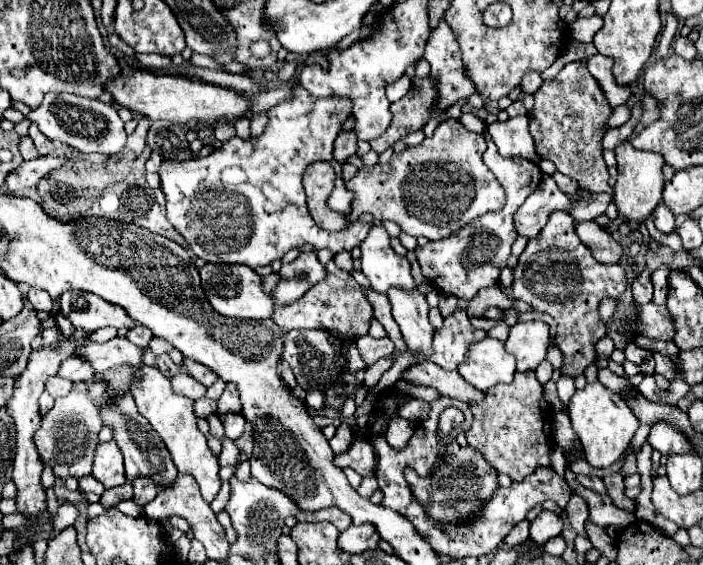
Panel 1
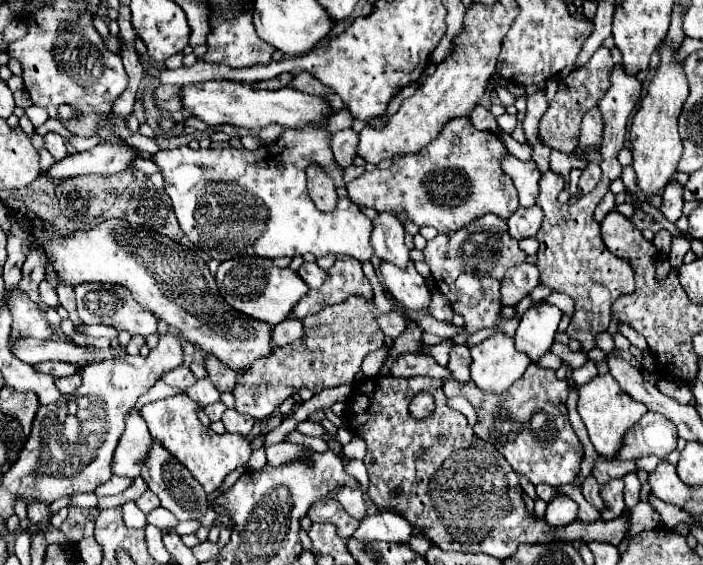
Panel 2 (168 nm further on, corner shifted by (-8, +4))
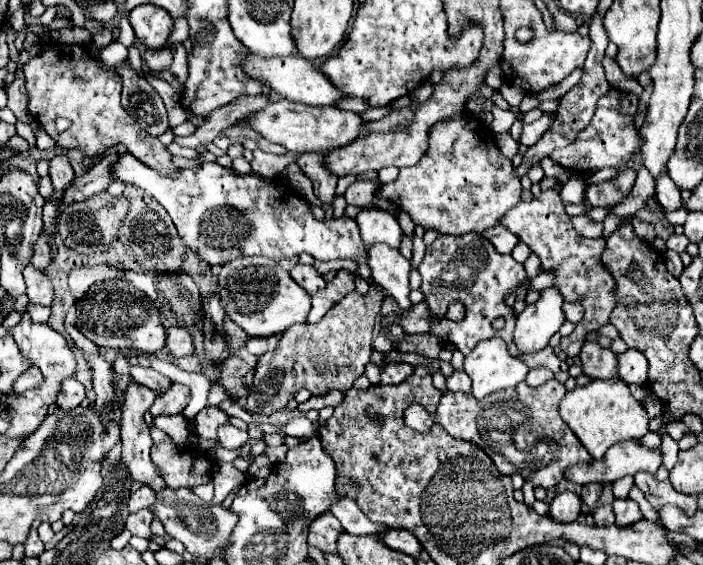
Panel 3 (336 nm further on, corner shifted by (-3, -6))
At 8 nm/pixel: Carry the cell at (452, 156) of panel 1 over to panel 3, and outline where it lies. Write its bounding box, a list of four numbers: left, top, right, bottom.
[376,111,520,235]

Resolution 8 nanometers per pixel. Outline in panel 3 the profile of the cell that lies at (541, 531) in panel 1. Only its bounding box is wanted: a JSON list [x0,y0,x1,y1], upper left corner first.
[550,491,582,523]

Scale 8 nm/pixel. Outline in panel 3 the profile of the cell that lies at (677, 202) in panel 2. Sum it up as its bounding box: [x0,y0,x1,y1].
[656,171,682,213]

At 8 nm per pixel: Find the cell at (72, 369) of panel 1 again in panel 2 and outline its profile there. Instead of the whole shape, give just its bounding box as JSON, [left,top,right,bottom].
[35,361,79,377]

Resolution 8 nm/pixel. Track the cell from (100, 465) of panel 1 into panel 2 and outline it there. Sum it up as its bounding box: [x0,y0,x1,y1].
[111,411,153,479]

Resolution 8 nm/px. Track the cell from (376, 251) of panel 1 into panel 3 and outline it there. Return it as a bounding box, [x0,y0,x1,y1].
[356,207,402,247]

